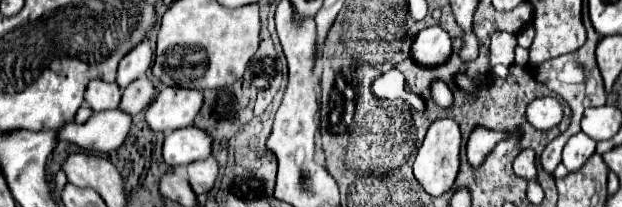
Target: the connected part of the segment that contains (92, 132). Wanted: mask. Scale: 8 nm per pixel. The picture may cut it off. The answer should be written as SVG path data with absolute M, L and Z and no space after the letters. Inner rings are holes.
M120 109L94 113L86 123L68 123L58 132L58 141L70 141L86 151L108 153L118 149L132 125L132 117Z

